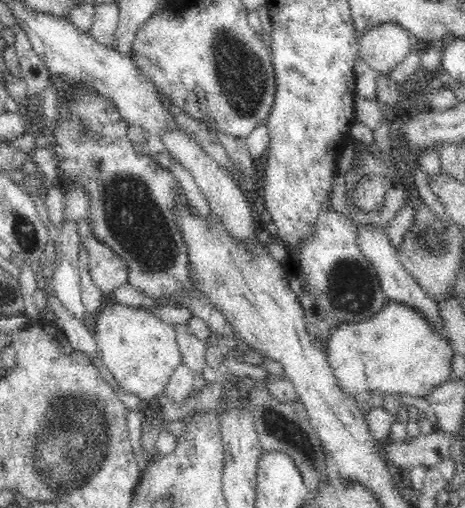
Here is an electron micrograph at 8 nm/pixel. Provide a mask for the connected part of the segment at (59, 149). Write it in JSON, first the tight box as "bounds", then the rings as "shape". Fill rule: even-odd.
{"bounds":[49,96,193,297],"shape":[[[103,96],[76,99],[62,107],[62,115],[54,130],[53,145],[49,150],[57,160],[60,178],[76,184],[76,191],[84,186],[89,195],[89,219],[94,235],[107,243],[129,264],[128,284],[141,289],[150,297],[164,297],[170,293],[184,293],[193,287],[188,277],[188,252],[173,219],[172,201],[182,193],[180,183],[166,168],[158,166],[149,154],[138,154],[128,140],[126,121],[117,109],[111,109]]]}

